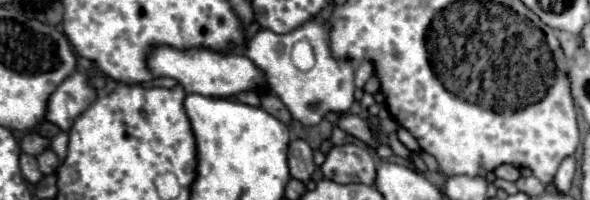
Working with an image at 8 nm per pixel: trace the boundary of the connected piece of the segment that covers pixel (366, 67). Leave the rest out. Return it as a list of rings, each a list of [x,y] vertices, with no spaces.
[[[366,60],[366,62],[358,62],[356,64],[356,86],[358,88],[364,88],[364,84],[366,84],[366,80],[370,78],[374,74],[374,68],[372,68],[372,64]]]

